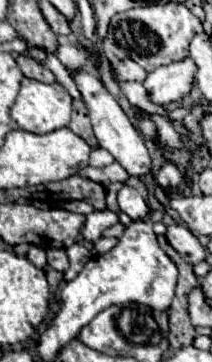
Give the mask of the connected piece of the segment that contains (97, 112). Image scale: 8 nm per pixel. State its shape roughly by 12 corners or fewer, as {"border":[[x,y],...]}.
{"border":[[73,79],[99,147],[131,177],[151,171],[145,139],[103,83]]}

